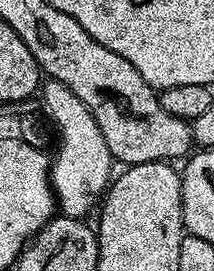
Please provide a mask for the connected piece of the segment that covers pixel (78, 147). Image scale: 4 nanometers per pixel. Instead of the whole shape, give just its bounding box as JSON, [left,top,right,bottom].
[39,80,115,219]

